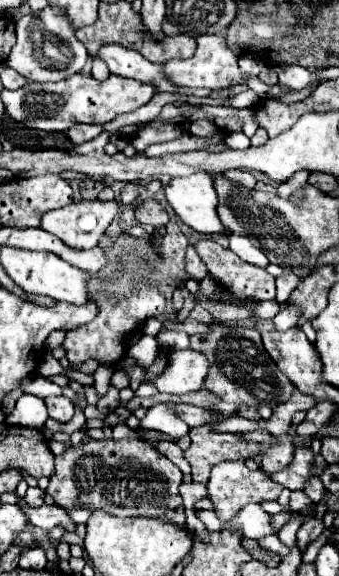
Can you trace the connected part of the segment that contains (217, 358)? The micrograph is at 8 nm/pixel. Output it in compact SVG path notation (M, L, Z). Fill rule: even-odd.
M215 325L209 333L193 335L191 349L203 351L209 359L209 375L205 379L205 389L221 397L221 403L213 409L223 417L235 415L239 403L245 405L279 405L289 399L293 391L293 383L279 371L273 359L267 355L261 335L253 327L229 327L229 325Z

